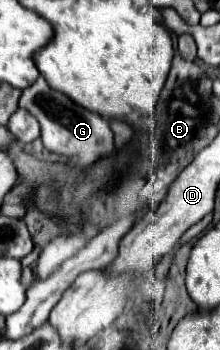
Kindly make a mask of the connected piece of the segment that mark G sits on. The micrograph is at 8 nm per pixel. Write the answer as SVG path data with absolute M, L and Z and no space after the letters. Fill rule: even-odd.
M44 77L36 79L34 85L30 85L22 91L22 99L18 101L18 107L24 107L26 111L30 111L30 115L34 115L38 119L40 129L42 129L40 139L48 151L78 157L76 163L80 167L90 165L100 155L108 155L114 151L114 133L110 129L108 119L74 103L64 93L52 89Z

